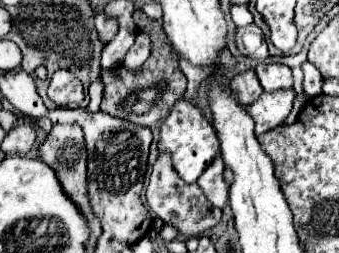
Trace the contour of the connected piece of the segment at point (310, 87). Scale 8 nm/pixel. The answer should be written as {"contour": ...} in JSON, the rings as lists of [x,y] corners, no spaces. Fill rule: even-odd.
{"contour":[[[309,61],[303,63],[303,73],[305,73],[305,81],[303,81],[303,87],[305,87],[305,93],[309,97],[315,97],[321,93],[321,85],[323,85],[323,77],[321,73],[315,69],[315,65],[311,65]]]}

